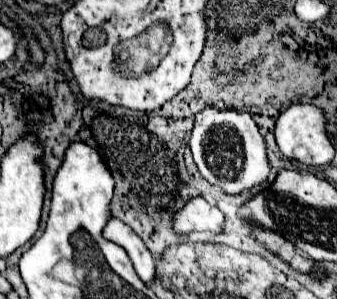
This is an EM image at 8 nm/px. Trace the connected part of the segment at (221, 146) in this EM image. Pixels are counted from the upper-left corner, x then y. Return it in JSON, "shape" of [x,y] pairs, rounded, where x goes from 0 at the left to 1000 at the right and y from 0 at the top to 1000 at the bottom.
{"shape":[[[638,358],[591,371],[579,385],[579,425],[561,485],[591,579],[674,652],[709,652],[757,619],[786,612],[798,592],[804,559],[786,512],[786,465],[774,458],[751,391],[727,371]]]}

